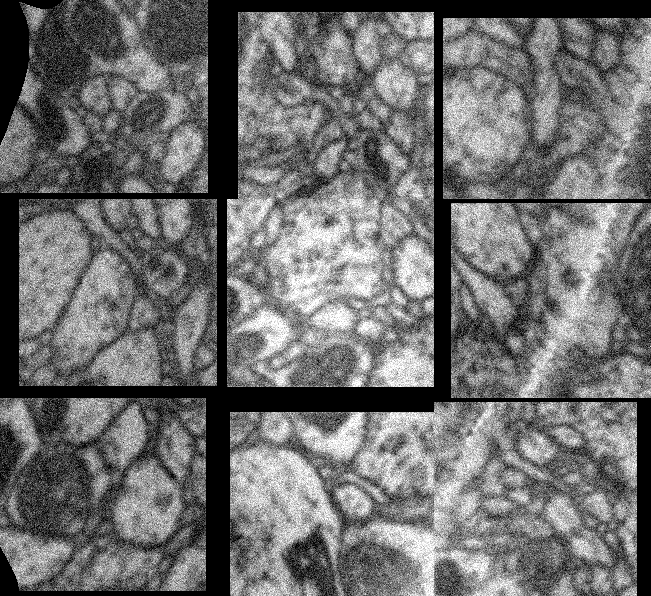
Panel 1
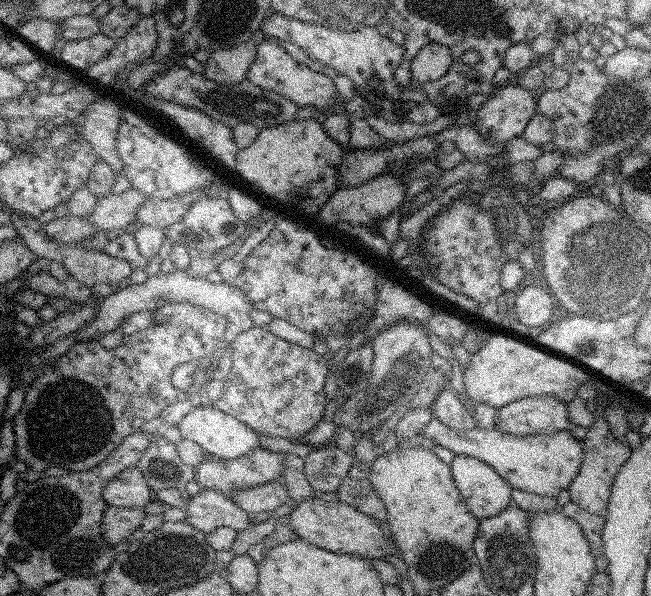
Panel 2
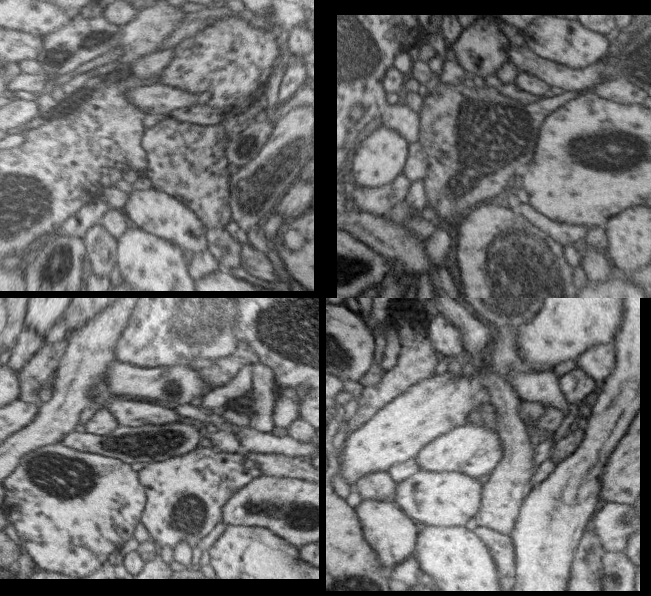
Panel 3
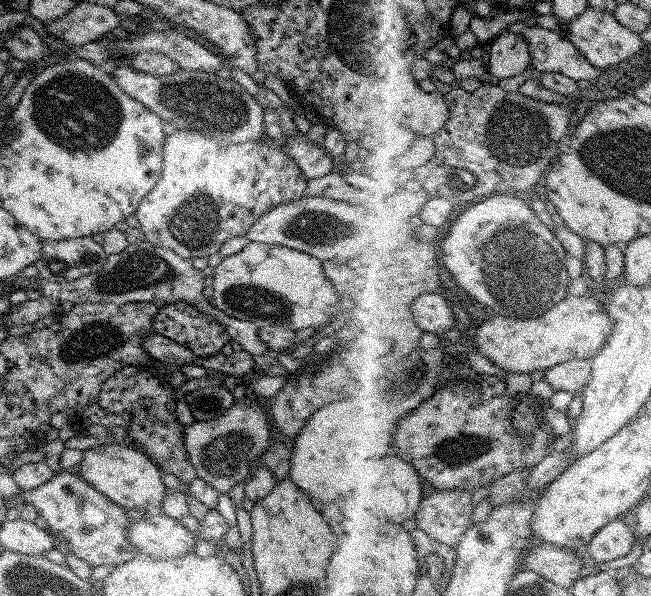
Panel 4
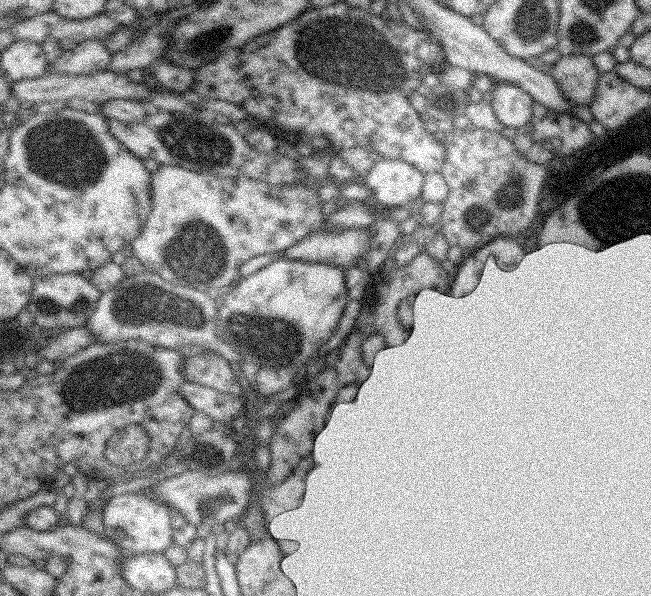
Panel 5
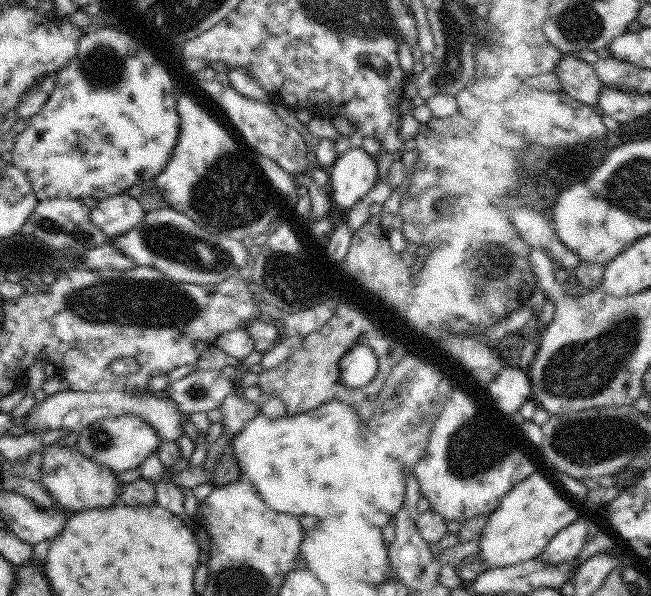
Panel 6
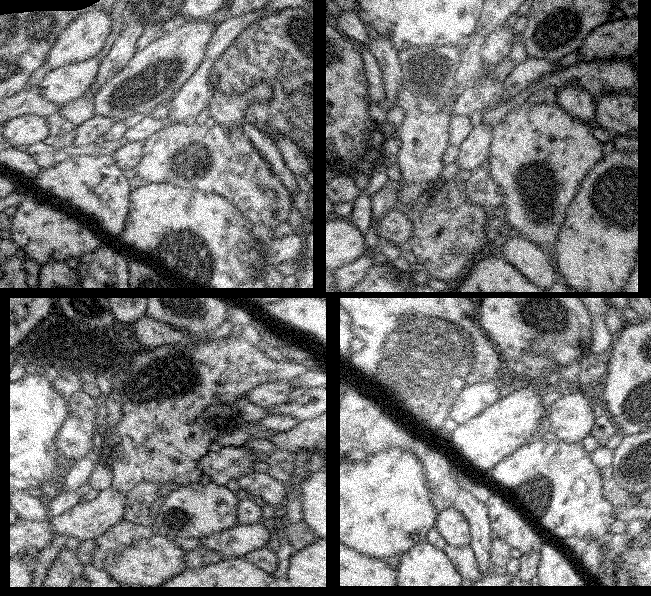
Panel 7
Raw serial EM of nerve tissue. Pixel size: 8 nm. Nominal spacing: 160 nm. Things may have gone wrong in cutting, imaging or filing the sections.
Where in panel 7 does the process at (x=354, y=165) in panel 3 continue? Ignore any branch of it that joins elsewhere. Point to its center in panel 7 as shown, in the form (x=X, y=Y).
(x=336, y=243)

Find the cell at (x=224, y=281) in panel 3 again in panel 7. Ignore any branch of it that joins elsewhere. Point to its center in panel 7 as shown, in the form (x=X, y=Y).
(x=139, y=555)

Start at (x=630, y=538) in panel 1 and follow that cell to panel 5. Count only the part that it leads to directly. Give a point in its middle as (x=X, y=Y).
(x=337, y=81)

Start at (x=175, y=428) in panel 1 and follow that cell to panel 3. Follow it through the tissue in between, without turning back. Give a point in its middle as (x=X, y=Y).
(x=464, y=449)

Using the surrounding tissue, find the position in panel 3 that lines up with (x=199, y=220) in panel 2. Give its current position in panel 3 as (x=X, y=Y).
(x=84, y=38)

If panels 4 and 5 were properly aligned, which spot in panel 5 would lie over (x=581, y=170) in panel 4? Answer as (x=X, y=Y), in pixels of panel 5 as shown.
(x=570, y=223)

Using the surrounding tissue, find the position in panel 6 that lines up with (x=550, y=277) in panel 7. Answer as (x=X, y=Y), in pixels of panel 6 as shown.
(x=540, y=233)

